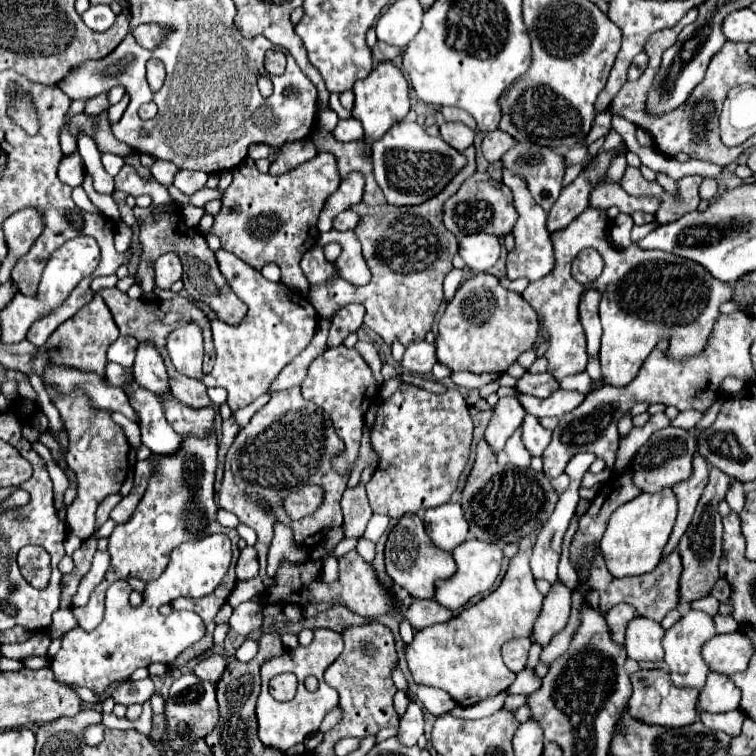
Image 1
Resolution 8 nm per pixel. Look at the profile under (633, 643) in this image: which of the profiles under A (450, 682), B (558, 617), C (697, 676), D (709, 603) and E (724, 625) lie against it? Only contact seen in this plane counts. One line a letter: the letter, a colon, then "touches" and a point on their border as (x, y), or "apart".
A: apart
B: apart
C: touches (662, 646)
D: apart
E: apart

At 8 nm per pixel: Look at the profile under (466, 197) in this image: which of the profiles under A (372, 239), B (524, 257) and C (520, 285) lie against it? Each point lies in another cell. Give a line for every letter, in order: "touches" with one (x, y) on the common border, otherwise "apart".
A: touches (445, 201)
B: touches (513, 203)
C: apart

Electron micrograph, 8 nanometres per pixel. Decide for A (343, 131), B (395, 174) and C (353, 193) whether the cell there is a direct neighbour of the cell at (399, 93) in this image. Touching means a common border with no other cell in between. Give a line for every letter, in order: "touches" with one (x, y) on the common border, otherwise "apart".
A: touches (361, 124)
B: touches (388, 130)
C: apart

